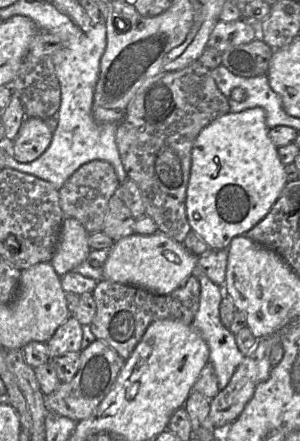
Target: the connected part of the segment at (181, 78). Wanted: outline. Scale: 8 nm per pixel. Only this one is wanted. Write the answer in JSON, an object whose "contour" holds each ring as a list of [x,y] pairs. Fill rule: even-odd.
{"contour":[[[197,60],[183,69],[162,73],[160,75],[147,79],[139,87],[136,94],[129,102],[125,111],[124,118],[118,124],[116,131],[116,143],[119,149],[120,157],[128,178],[135,181],[135,183],[138,185],[138,187],[142,192],[146,209],[146,215],[151,217],[155,221],[159,231],[165,233],[166,235],[170,236],[171,238],[180,243],[182,243],[185,240],[187,234],[191,231],[191,226],[188,222],[186,214],[186,197],[187,197],[187,187],[190,179],[190,172],[191,172],[191,152],[195,139],[200,133],[200,131],[206,125],[208,125],[217,117],[228,113],[229,111],[230,111],[229,102],[217,87],[210,70],[207,67],[203,66]]]}

